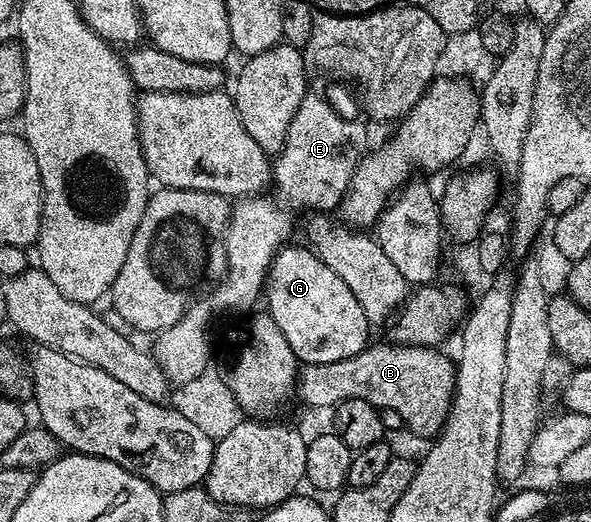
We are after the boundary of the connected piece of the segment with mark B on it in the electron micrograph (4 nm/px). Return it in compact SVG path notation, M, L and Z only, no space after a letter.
M375 344L367 345L366 349L360 351L356 356L348 356L344 360L332 360L328 364L306 364L301 367L298 381L296 383L296 394L303 398L310 406L327 406L333 408L339 406L344 400L368 400L368 404L378 407L379 410L391 410L398 413L402 417L403 427L408 431L411 430L414 434L419 434L427 440L433 439L435 436L442 433L446 425L446 417L450 414L450 408L454 400L454 375L456 373L455 363L446 354L441 354L441 349L433 346L399 346L397 344L385 344L386 346L374 346Z

